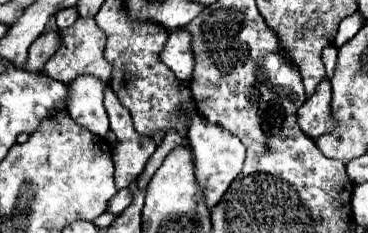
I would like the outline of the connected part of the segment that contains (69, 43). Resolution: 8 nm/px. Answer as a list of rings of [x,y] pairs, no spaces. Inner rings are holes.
[[[77,18],[77,22],[69,28],[65,28],[63,32],[59,32],[59,38],[63,40],[61,46],[57,48],[57,52],[51,56],[51,60],[45,64],[43,74],[47,74],[53,80],[59,82],[73,82],[77,76],[83,74],[93,74],[97,76],[103,84],[109,84],[111,80],[111,64],[105,60],[103,52],[105,52],[105,42],[107,36],[105,32],[95,24],[93,18]]]

